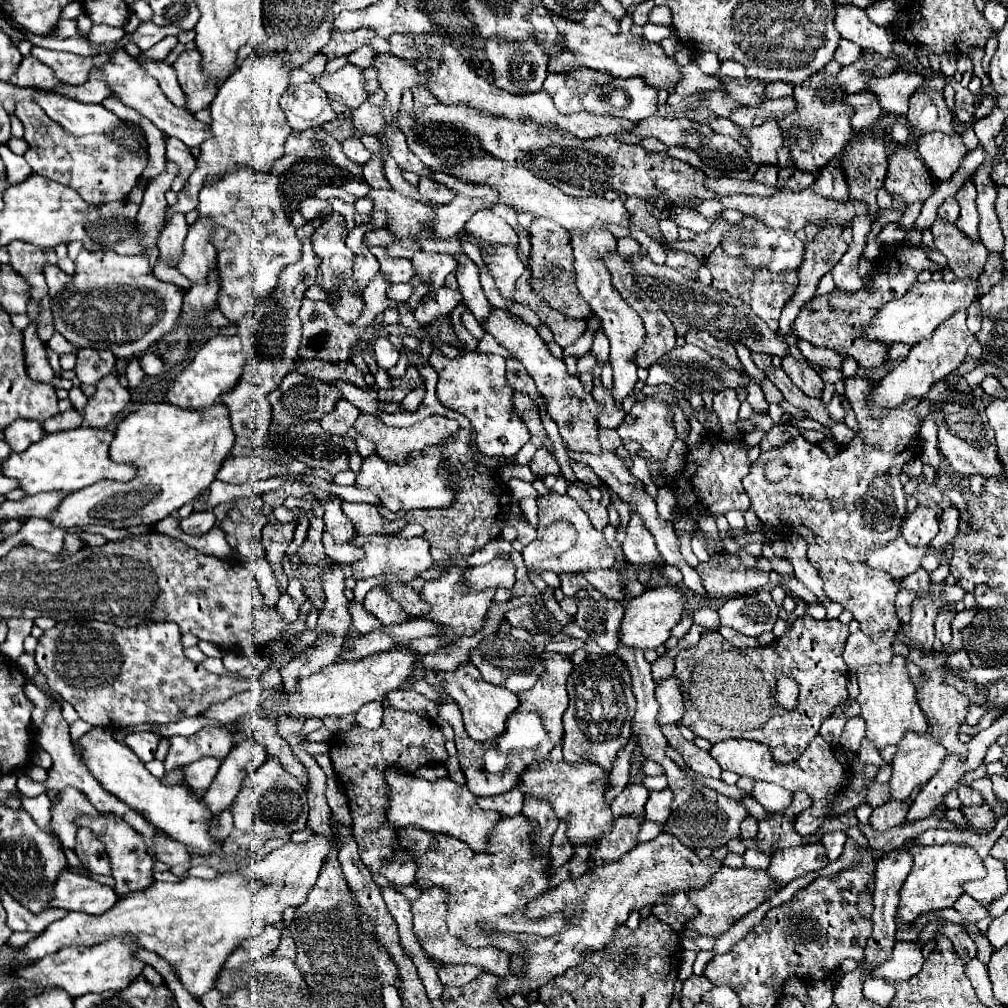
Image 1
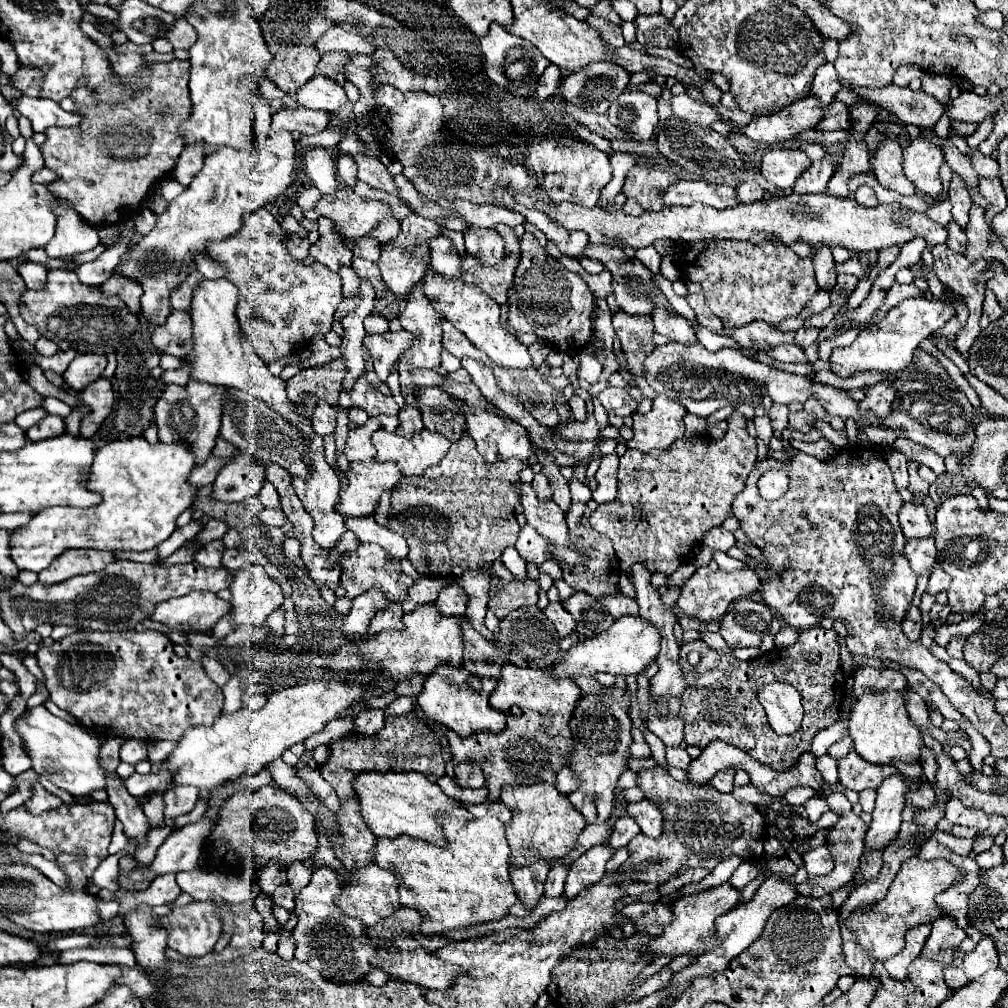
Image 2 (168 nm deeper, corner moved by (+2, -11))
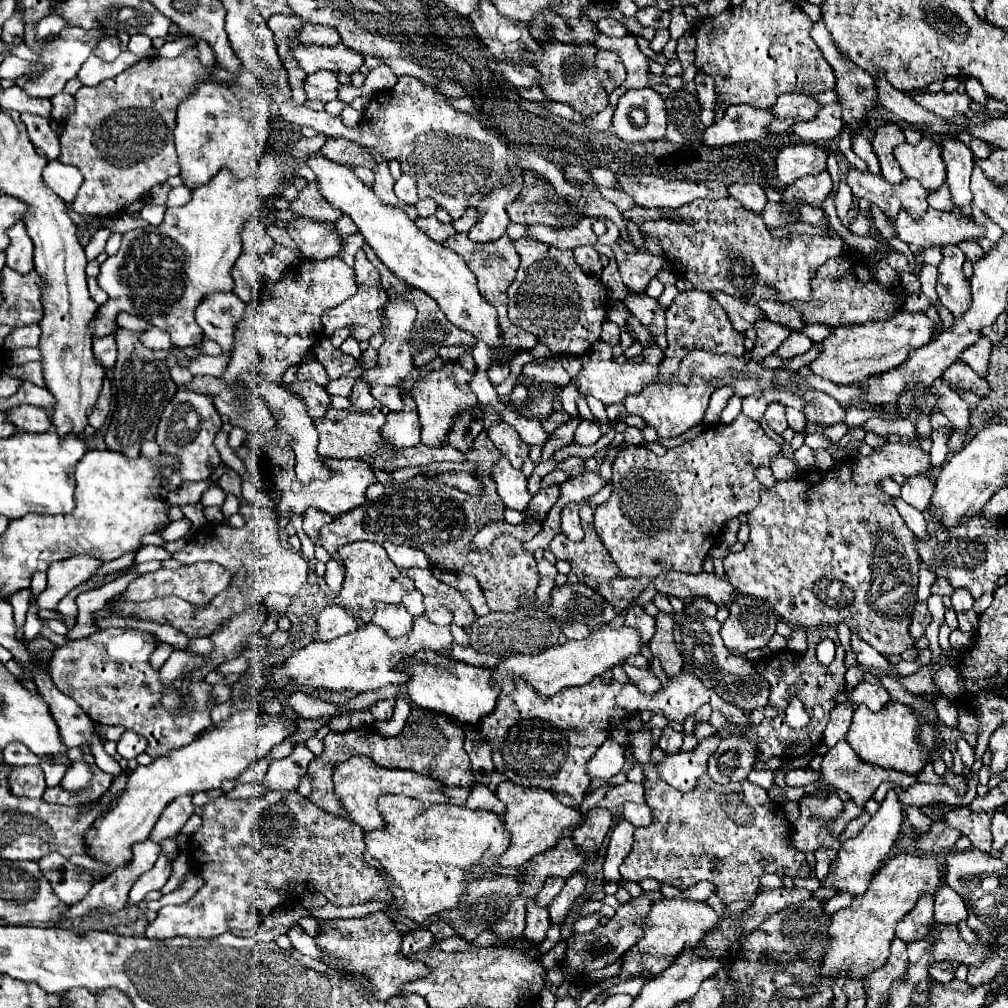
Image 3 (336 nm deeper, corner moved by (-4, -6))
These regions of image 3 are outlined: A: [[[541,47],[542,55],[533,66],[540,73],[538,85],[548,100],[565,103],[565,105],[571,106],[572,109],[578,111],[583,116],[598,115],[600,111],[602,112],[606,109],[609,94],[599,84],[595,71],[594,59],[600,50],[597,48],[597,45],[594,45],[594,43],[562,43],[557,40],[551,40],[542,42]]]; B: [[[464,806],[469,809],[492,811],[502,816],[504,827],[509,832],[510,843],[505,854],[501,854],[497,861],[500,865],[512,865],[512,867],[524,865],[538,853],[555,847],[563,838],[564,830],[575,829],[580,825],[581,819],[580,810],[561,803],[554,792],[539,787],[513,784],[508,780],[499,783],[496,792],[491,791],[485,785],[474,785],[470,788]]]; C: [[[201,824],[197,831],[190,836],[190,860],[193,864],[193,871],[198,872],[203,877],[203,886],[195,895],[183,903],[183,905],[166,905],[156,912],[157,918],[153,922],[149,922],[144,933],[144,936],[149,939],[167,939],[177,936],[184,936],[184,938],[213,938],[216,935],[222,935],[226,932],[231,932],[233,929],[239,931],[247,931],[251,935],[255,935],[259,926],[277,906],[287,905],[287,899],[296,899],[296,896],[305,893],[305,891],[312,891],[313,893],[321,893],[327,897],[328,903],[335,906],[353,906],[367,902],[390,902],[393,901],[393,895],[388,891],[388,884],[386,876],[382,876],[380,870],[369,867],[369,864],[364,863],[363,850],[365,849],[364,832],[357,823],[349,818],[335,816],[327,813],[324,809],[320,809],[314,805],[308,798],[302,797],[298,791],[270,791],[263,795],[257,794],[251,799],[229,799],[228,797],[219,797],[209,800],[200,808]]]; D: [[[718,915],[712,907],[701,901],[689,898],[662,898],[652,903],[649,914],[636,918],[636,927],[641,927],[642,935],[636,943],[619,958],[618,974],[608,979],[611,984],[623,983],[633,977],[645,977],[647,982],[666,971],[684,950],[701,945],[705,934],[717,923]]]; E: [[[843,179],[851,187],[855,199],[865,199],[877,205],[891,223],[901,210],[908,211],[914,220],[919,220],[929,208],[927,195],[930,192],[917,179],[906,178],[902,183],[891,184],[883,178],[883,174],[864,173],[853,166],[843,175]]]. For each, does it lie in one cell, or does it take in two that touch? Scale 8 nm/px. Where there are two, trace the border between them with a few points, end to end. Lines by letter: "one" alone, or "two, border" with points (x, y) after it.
A: one
B: two, border (495, 792), (495, 795), (505, 806), (502, 816)
C: one
D: one
E: one

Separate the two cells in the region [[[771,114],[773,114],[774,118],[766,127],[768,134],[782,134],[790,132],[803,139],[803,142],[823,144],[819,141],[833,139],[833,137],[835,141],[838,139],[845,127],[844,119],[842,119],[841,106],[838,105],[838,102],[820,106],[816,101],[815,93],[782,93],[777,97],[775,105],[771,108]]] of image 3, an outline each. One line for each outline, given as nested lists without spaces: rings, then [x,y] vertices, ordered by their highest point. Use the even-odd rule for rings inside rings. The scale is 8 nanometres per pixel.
[[[782,93],[771,108],[774,118],[767,125],[766,130],[768,134],[788,132],[795,123],[813,119],[817,111],[820,111],[820,104],[816,101],[815,93]]]
[[[836,102],[820,106],[820,111],[817,111],[813,119],[795,123],[788,132],[803,139],[803,142],[823,144],[819,141],[833,139],[833,137],[834,141],[837,140],[844,127],[841,106]]]

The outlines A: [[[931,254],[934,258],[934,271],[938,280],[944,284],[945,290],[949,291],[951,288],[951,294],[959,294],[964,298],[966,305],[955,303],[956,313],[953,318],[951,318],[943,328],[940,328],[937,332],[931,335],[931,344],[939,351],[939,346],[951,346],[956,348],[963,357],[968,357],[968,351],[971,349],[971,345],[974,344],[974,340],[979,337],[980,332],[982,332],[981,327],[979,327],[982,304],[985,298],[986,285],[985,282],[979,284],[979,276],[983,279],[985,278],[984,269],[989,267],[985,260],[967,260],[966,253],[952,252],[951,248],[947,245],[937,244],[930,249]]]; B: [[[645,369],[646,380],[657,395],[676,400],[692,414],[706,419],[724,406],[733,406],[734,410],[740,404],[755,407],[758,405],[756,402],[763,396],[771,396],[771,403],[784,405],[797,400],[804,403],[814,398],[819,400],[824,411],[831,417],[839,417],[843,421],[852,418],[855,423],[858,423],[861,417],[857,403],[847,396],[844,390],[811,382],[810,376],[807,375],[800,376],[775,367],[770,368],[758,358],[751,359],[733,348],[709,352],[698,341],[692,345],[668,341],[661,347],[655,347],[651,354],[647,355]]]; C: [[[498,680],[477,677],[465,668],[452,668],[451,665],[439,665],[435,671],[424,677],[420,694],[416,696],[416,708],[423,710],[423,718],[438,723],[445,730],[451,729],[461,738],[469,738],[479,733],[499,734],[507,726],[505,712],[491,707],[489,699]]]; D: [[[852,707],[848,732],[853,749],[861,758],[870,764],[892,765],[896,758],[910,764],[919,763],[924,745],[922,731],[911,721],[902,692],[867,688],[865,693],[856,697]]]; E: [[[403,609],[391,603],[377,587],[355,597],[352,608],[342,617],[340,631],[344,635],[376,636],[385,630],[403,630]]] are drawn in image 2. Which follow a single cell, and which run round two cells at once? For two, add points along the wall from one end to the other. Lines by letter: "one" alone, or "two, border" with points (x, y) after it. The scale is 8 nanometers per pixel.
A: two, border (966, 305), (968, 316), (966, 324), (956, 335), (956, 347)
B: one
C: one
D: one
E: two, border (392, 603), (386, 608), (380, 609), (372, 617), (366, 628), (366, 635)

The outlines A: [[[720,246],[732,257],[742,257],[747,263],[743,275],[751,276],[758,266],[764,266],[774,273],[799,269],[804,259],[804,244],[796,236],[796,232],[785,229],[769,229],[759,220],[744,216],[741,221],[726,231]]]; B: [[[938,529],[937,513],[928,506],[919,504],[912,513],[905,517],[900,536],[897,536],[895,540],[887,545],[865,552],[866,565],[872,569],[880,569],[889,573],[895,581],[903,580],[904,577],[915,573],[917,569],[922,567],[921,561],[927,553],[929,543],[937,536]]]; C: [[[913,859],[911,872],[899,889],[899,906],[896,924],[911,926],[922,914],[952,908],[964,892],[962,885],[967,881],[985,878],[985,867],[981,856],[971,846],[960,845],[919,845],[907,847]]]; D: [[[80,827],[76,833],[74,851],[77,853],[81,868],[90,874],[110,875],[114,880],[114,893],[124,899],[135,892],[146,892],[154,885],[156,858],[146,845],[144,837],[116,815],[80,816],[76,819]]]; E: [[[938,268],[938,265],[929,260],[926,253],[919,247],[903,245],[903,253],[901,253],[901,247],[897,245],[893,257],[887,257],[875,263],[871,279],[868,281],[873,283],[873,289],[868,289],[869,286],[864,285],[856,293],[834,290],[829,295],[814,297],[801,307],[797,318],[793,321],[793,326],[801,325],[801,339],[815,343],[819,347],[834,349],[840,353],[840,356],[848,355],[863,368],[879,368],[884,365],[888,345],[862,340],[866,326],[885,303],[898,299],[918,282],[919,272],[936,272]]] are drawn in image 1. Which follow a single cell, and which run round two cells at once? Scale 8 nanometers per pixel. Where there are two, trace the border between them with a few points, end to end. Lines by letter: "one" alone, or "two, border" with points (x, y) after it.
A: one
B: two, border (900, 536), (911, 544), (927, 546)
C: one
D: two, border (80, 827), (86, 826), (101, 843), (109, 864), (110, 874)
E: one

